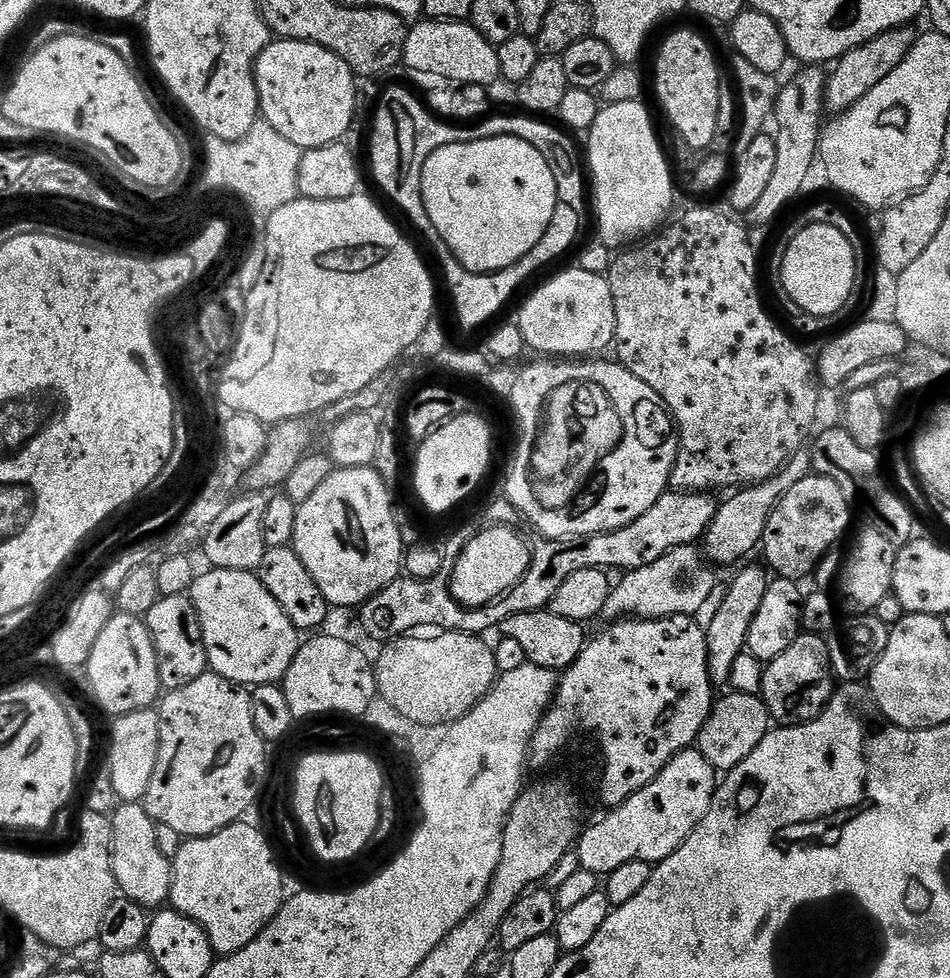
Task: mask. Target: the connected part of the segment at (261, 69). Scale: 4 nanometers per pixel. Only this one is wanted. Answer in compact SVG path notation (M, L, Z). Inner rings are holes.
M273 39L256 60L256 89L260 99L259 115L263 123L274 126L282 138L294 142L302 150L321 148L345 139L356 116L356 83L358 77L338 54L305 40Z

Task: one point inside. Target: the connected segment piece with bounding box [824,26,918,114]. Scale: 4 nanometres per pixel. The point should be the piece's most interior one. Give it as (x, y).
(857, 72)

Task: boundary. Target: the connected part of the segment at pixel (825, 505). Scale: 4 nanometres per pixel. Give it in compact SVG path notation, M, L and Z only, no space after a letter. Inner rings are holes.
M815 474L802 478L802 482L790 486L768 519L762 541L767 567L786 580L799 581L807 572L815 573L820 561L839 545L836 543L843 538L852 519L854 513L842 490L838 490L838 482Z

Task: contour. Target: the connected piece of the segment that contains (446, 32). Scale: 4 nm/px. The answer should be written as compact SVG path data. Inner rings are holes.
M424 18L409 27L402 64L403 67L412 68L413 73L434 74L454 82L492 86L495 80L501 79L496 50L497 45L482 38L471 23Z

